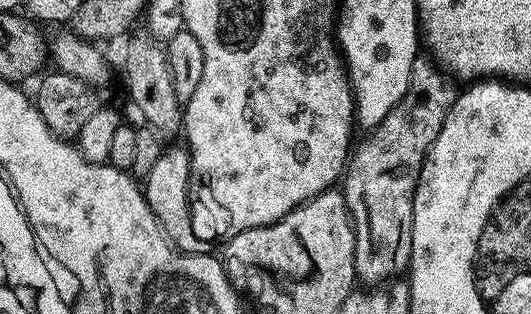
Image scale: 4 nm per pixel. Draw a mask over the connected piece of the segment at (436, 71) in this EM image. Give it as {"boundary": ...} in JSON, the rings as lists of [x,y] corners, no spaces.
{"boundary":[[[430,56],[415,58],[407,93],[381,119],[376,129],[370,130],[363,142],[350,154],[345,176],[341,181],[341,192],[351,212],[351,223],[355,227],[355,276],[360,282],[374,287],[386,283],[396,275],[408,272],[411,264],[411,240],[413,239],[413,199],[421,175],[421,167],[431,145],[437,139],[441,127],[457,96],[456,78],[444,71]]]}

